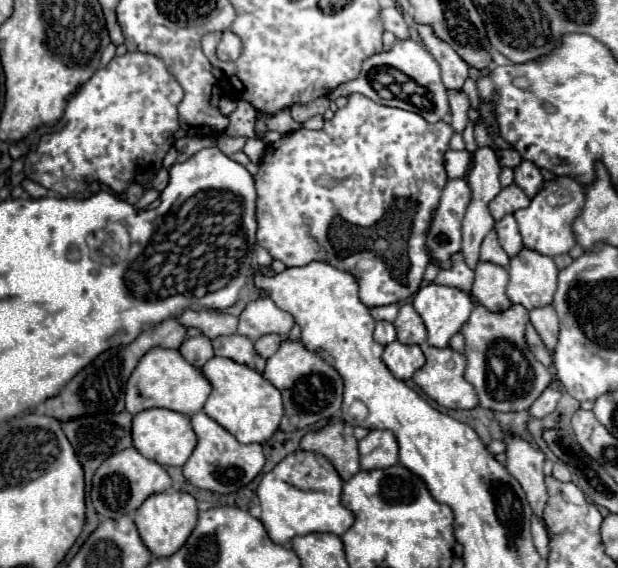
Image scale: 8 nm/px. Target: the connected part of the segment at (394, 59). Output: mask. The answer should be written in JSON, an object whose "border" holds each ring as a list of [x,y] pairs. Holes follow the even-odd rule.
{"border":[[[398,39],[398,41],[392,45],[392,49],[368,57],[368,59],[362,63],[362,73],[360,73],[360,77],[358,77],[356,81],[352,81],[352,83],[344,83],[344,85],[336,87],[328,97],[334,101],[334,99],[338,99],[338,97],[348,97],[348,95],[352,95],[352,93],[362,93],[364,97],[368,97],[368,99],[372,99],[372,101],[376,101],[376,103],[380,103],[380,105],[388,105],[388,107],[398,107],[398,109],[408,109],[408,111],[420,113],[428,123],[436,123],[436,121],[440,121],[440,119],[448,113],[448,97],[446,97],[444,83],[442,83],[442,79],[440,79],[440,67],[438,67],[438,63],[434,61],[434,57],[424,49],[424,45],[422,45],[422,43],[416,43],[416,41],[412,41],[412,39],[404,39],[404,41]],[[376,67],[394,67],[394,69],[400,69],[400,71],[406,73],[410,79],[414,79],[418,85],[422,85],[424,89],[428,89],[432,109],[418,109],[418,107],[414,107],[412,103],[400,101],[400,99],[396,99],[396,97],[390,99],[390,101],[380,99],[380,97],[376,95],[376,91],[372,89],[372,85],[370,85],[370,81],[372,81],[372,79],[370,79],[370,77],[372,77],[372,69],[376,69]]]}

